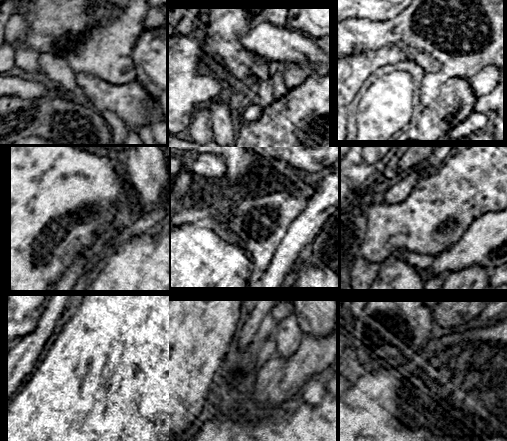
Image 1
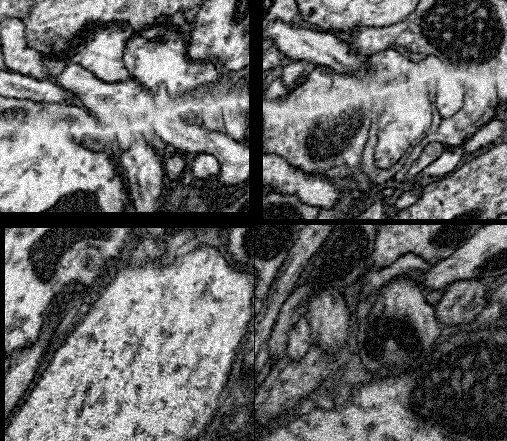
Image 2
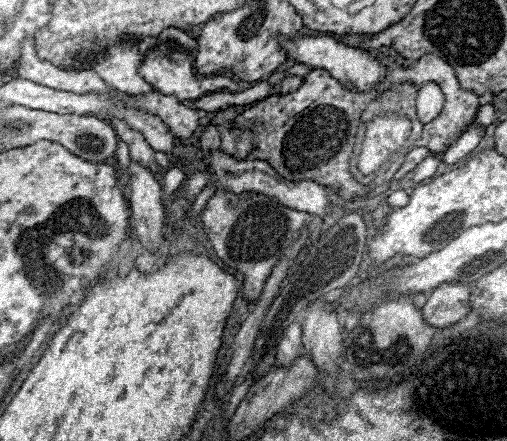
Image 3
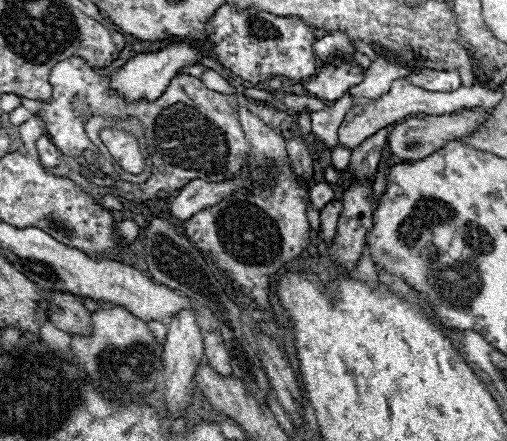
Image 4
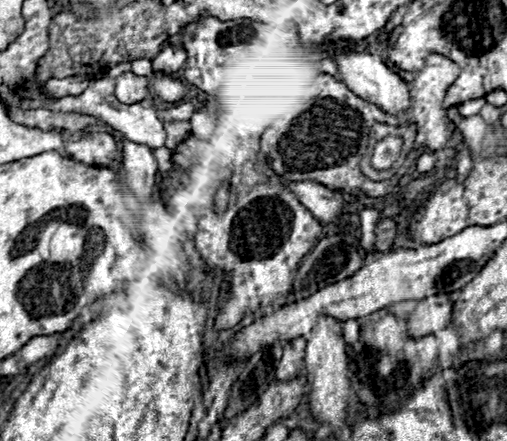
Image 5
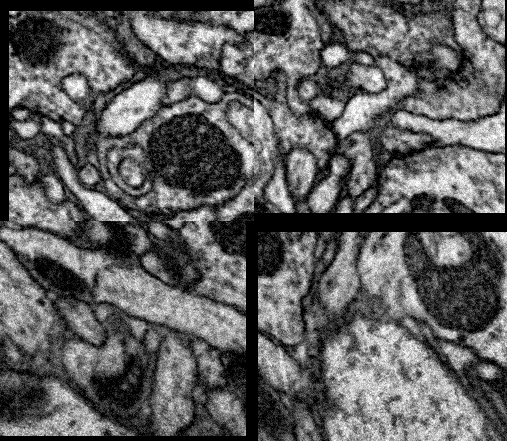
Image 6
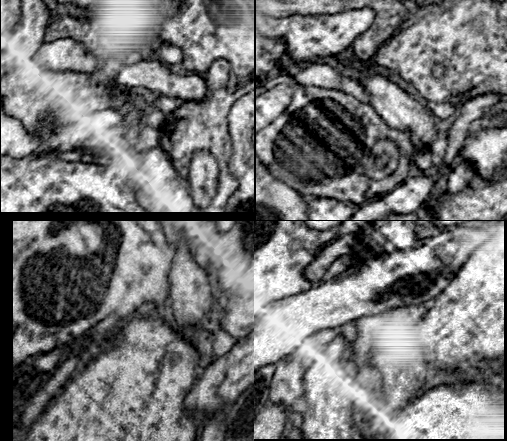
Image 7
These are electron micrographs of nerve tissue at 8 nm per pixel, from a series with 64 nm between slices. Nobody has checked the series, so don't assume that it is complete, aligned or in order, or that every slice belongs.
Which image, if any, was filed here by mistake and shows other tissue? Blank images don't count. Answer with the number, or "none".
none

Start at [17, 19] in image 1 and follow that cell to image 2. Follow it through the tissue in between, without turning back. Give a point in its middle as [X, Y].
[18, 57]

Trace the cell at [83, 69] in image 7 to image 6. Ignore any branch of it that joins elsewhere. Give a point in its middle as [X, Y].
[446, 60]

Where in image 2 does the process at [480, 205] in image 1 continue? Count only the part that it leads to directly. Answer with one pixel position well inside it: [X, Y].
[506, 180]

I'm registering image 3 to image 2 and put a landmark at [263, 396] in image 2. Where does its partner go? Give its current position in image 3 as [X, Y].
[255, 394]

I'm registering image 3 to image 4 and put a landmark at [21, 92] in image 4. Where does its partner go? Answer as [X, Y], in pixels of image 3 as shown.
[485, 92]

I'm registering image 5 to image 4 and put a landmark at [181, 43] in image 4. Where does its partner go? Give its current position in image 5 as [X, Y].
[327, 39]

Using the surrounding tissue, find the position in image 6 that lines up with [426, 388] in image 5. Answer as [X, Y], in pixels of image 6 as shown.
[74, 386]

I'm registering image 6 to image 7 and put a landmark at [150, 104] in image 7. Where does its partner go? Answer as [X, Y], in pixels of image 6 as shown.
[351, 109]

